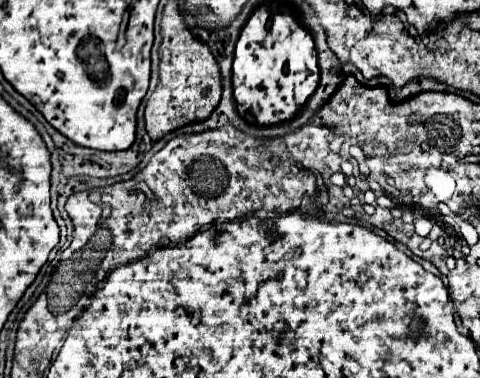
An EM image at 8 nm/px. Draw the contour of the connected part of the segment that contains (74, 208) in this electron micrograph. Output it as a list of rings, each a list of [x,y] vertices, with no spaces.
[[[74,193],[68,201],[66,201],[66,211],[72,219],[72,223],[84,223],[84,227],[92,227],[92,201],[90,195],[82,193]]]

